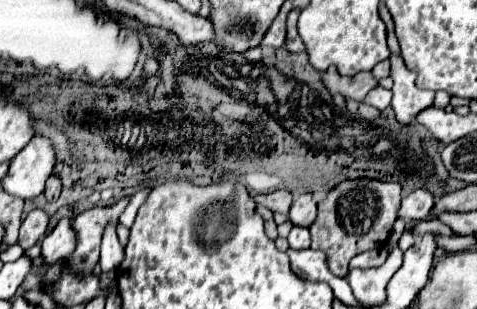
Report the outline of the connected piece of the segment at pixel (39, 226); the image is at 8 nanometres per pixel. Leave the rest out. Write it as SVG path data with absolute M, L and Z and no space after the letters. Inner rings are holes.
M31 210L19 228L19 246L23 250L35 246L47 232L49 216L43 210Z

